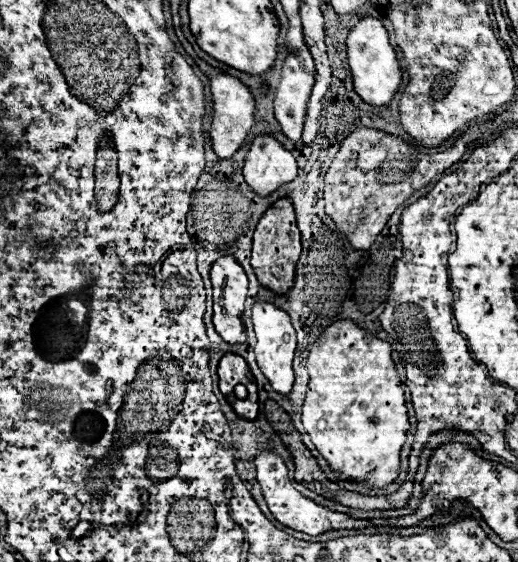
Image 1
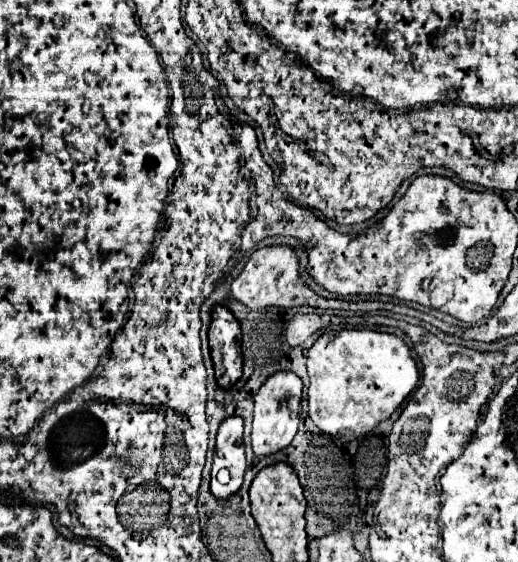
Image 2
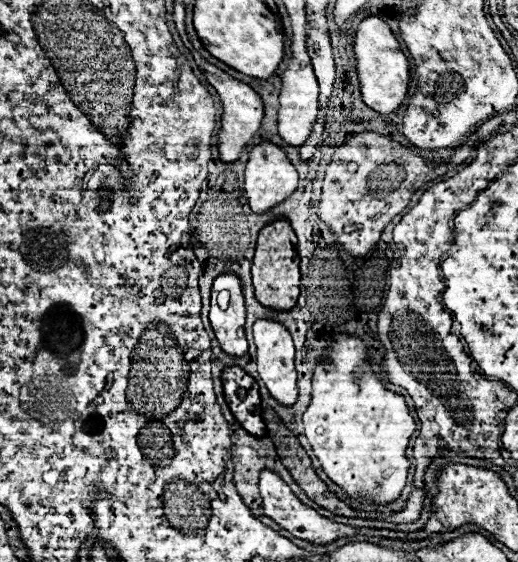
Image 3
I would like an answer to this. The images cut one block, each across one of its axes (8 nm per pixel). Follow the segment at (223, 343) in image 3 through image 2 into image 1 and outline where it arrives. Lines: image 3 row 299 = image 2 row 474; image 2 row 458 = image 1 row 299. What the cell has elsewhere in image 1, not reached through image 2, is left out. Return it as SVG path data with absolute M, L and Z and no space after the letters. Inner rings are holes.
M222 256L210 270L214 288L214 330L228 344L244 344L246 332L242 324L248 278L242 266L232 256Z

